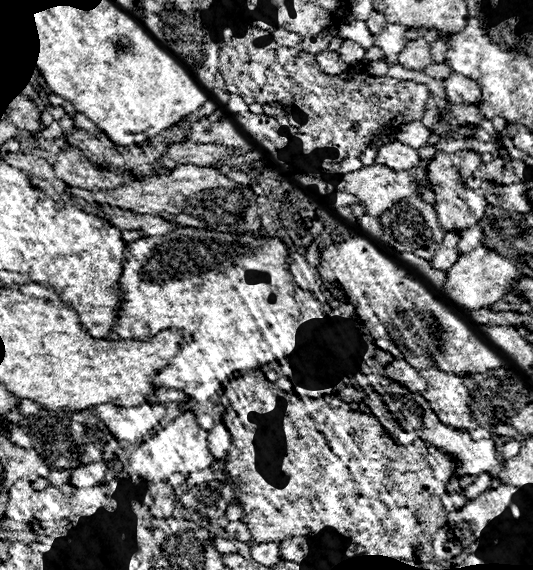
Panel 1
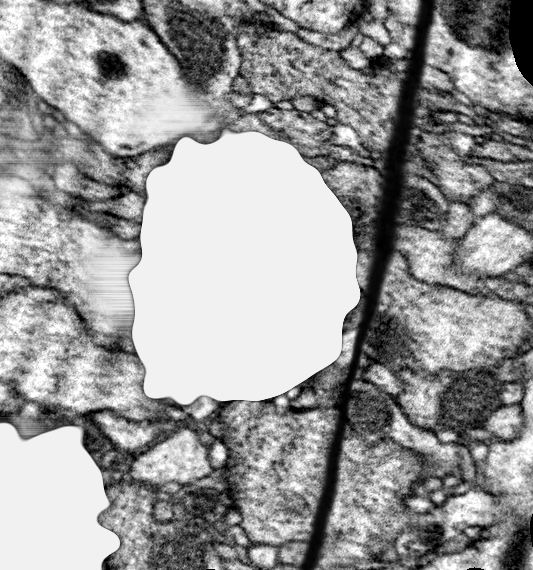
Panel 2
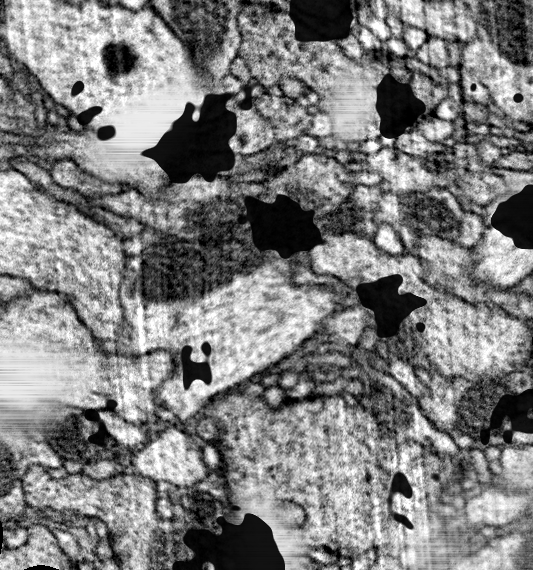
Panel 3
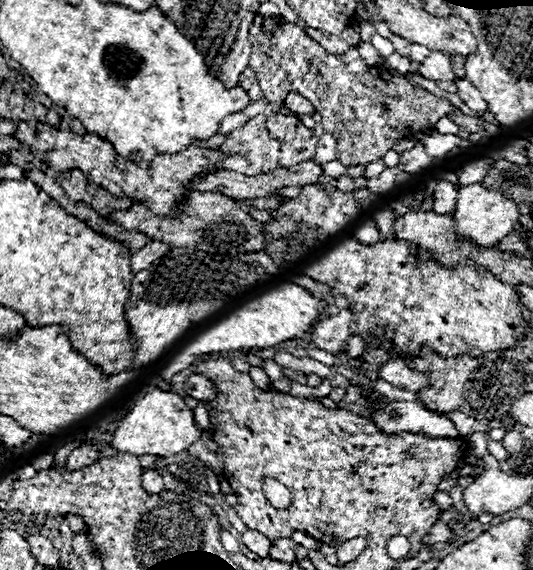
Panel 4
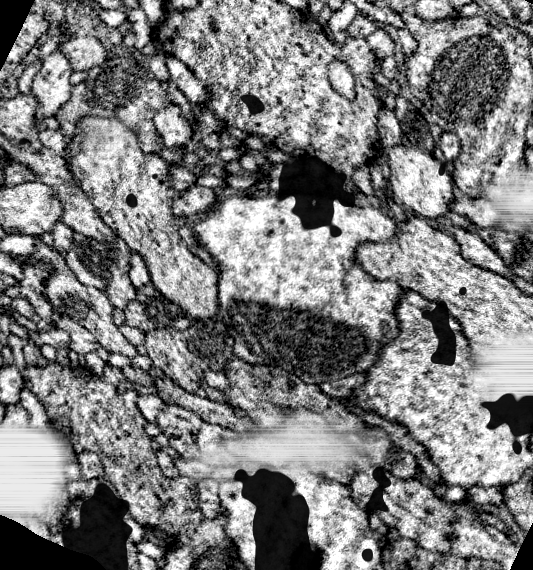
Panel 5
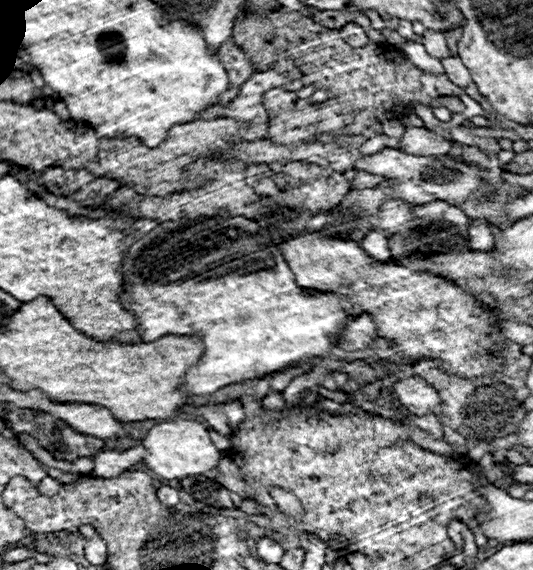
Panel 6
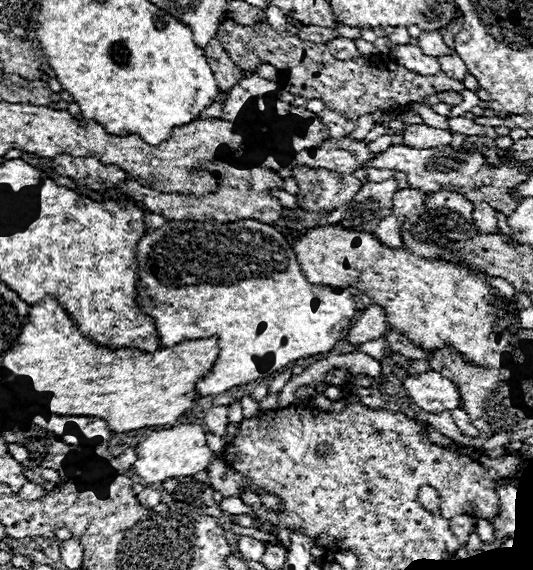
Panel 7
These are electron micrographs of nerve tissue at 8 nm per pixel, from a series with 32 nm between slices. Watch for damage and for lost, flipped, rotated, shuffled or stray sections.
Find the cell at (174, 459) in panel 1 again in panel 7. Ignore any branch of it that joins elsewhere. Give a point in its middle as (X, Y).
(171, 453)

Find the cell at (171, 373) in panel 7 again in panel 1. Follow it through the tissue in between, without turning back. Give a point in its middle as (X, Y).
(22, 337)

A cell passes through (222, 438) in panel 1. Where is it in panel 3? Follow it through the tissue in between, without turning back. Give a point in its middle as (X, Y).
(211, 457)

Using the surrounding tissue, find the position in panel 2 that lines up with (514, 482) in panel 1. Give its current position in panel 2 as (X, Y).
(483, 487)

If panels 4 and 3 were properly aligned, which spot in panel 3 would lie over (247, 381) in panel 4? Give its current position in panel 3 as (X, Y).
(259, 408)

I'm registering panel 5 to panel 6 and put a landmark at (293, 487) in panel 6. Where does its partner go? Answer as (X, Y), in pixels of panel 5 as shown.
(330, 91)

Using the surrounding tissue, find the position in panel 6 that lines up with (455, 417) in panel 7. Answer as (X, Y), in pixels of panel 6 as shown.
(441, 422)

